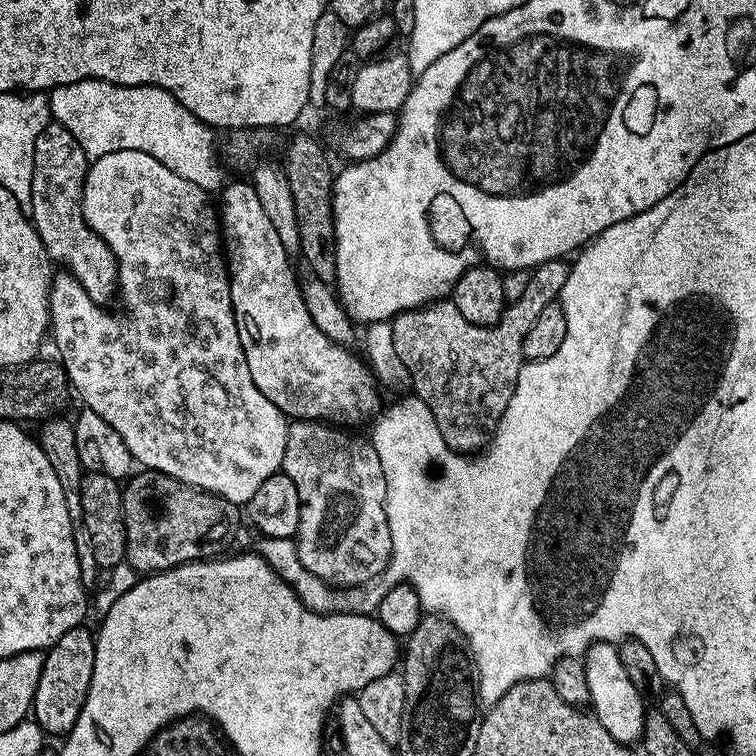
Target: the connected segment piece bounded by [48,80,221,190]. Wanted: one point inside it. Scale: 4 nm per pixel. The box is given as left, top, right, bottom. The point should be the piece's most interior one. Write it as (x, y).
(104, 117)

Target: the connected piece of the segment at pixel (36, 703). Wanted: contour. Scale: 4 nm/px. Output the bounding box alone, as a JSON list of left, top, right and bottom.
[31,626,96,737]

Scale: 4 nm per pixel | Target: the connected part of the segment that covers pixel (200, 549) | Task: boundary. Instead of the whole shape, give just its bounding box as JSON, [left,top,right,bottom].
[122,471,242,574]

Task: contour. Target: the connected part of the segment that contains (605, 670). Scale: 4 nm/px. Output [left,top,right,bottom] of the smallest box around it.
[582,642,646,746]

